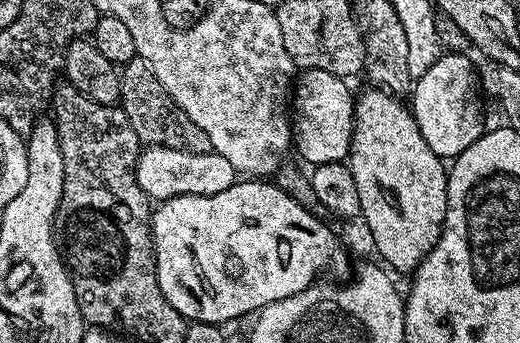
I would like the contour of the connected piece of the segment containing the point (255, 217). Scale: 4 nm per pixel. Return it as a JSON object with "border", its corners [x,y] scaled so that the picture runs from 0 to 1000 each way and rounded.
{"border":[[[454,528],[431,563],[310,583],[294,606],[288,641],[296,793],[308,854],[360,936],[435,948],[440,930],[487,921],[523,889],[523,878],[546,878],[546,866],[592,843],[617,805],[612,802],[617,790],[637,790],[644,816],[663,816],[673,755],[640,668],[617,650],[596,612],[552,557],[540,557],[527,528]]]}

